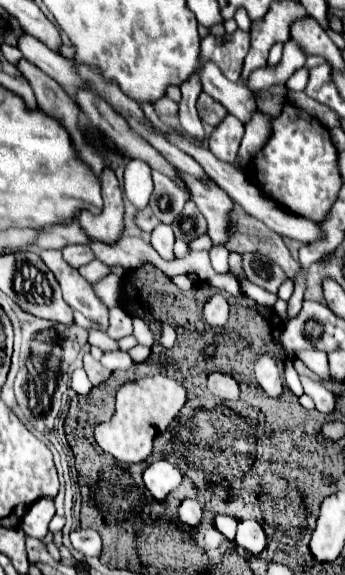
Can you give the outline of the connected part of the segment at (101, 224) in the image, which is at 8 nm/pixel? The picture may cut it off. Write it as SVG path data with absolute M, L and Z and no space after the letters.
M104 168L100 176L102 184L102 198L104 198L104 208L100 214L92 214L88 210L80 212L78 220L84 232L90 236L90 240L102 240L102 242L116 242L124 222L124 204L122 204L122 190L118 184L118 178L112 168Z

